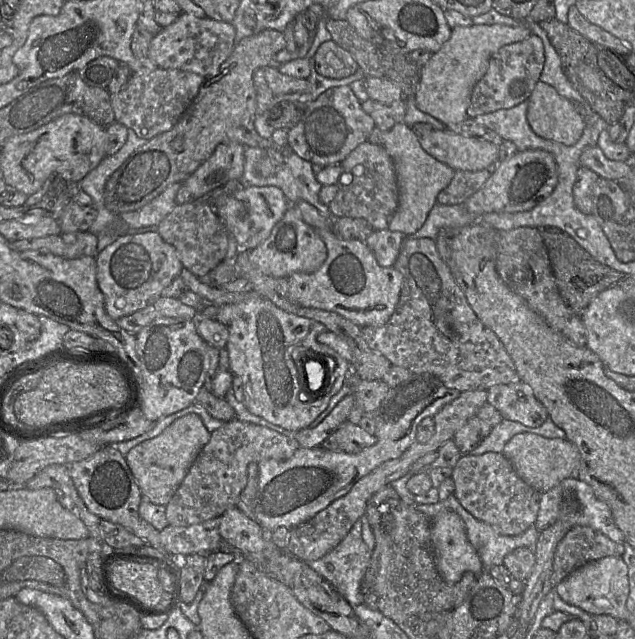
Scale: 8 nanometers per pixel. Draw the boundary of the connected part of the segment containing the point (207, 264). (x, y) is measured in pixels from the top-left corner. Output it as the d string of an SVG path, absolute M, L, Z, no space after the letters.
M203 199L176 205L157 225L157 232L166 243L176 249L183 268L197 277L204 276L217 267L228 251L229 233L214 208Z

